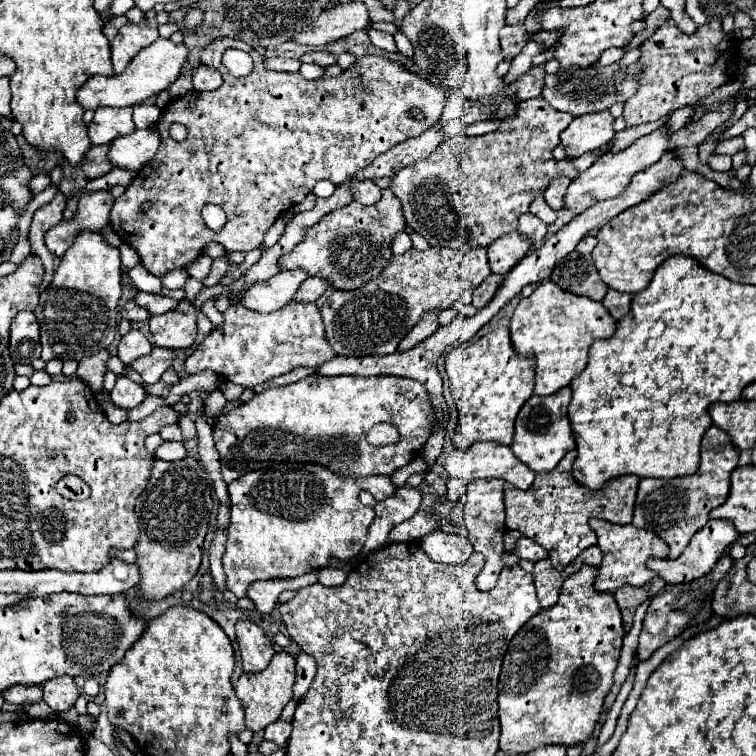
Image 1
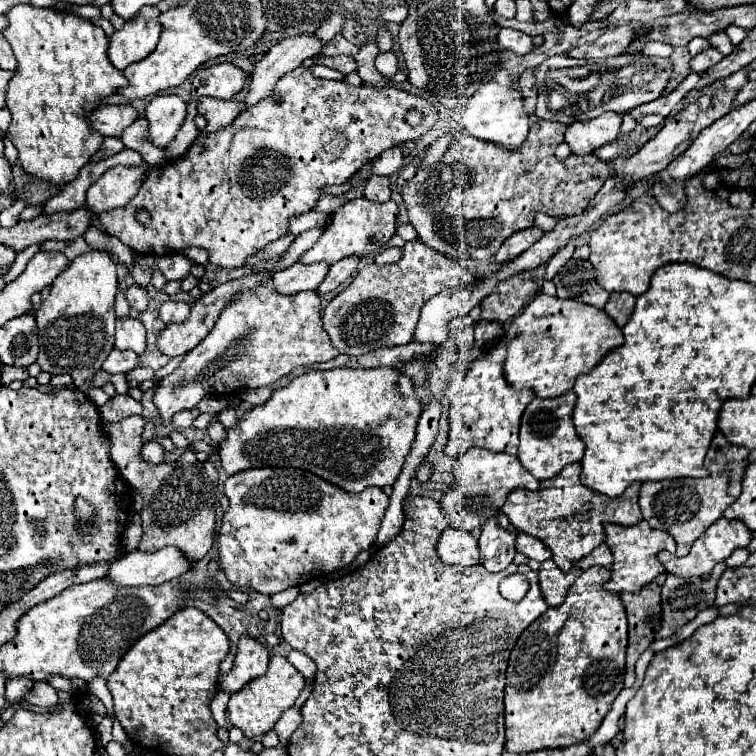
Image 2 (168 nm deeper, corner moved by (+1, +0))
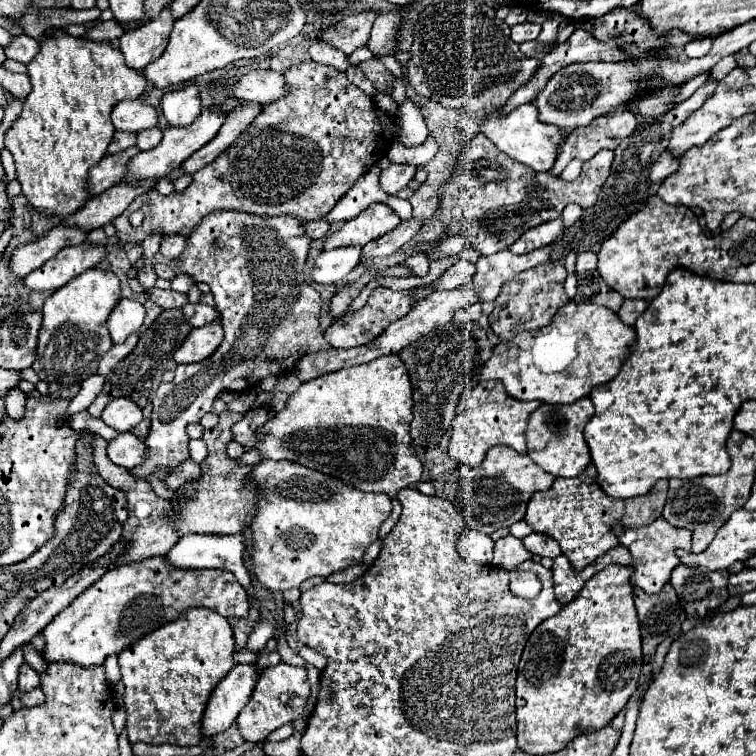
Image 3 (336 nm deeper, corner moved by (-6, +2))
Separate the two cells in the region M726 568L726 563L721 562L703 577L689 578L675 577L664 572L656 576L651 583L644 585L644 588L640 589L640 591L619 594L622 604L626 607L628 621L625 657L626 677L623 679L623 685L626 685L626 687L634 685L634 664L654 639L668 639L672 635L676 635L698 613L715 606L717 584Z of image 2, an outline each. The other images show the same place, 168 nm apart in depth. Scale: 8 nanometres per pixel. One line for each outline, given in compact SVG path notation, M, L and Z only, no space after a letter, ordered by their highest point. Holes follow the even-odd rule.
M725 562L715 565L712 571L703 577L675 577L667 574L666 582L661 588L661 620L655 639L668 639L676 635L686 623L692 621L698 613L715 606L718 581L727 568Z
M666 572L661 573L640 591L619 594L622 604L626 607L628 621L626 677L623 679L623 685L626 687L634 685L634 664L655 639L661 620L661 588L666 578Z

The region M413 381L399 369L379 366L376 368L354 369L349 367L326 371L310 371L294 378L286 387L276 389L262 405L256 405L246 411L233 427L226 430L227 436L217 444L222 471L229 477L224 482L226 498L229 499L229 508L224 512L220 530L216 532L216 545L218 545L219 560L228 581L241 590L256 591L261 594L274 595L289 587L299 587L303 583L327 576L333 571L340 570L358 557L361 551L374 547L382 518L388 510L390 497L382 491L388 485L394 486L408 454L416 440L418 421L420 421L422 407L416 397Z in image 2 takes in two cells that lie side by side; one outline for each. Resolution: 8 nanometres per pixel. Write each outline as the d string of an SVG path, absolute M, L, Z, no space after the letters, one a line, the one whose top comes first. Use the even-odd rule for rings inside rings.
M379 366L376 368L354 369L349 367L337 368L326 371L310 371L294 378L286 387L276 389L262 405L256 405L253 409L246 411L244 417L240 417L233 427L226 430L227 436L224 440L217 444L218 454L222 471L226 475L231 476L236 473L241 473L245 469L254 469L262 467L280 467L280 468L295 468L312 472L322 479L337 485L337 488L342 488L344 491L352 493L361 493L367 487L383 488L388 485L394 486L405 462L407 462L408 454L412 450L414 440L416 440L418 421L420 421L422 407L420 401L416 397L416 391L413 381L399 369L392 367Z
M295 468L245 469L226 479L224 491L229 508L223 513L220 530L216 532L217 565L236 588L268 596L350 566L361 551L374 547L390 503L390 497L380 487L367 487L361 493L352 493L337 488L319 475Z

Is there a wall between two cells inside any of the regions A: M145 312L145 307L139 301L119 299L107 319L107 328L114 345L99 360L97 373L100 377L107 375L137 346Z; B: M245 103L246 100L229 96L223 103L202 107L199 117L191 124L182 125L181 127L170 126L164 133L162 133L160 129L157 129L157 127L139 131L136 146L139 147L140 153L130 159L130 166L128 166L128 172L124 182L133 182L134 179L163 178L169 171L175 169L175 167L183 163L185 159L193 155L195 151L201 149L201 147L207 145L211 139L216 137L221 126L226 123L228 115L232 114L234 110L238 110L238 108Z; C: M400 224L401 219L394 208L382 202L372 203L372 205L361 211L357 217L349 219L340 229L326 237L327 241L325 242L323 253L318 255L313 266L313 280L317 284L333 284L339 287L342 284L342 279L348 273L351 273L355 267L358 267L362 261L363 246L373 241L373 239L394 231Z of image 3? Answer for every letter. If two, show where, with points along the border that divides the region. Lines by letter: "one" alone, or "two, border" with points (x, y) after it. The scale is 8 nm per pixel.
A: two, border (139, 333), (133, 331), (122, 342), (114, 344)
B: two, border (163, 133), (161, 140), (155, 146), (148, 150), (140, 151)
C: two, border (362, 247), (349, 245), (324, 250)

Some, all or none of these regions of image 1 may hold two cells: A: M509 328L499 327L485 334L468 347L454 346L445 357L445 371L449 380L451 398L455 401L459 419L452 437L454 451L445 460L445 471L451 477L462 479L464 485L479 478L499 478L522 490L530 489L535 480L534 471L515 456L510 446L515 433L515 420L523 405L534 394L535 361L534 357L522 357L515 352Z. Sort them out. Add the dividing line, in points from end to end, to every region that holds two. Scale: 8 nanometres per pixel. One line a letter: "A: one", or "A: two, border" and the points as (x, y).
A: two, border (509, 446), (493, 441), (478, 441), (467, 448), (454, 448)

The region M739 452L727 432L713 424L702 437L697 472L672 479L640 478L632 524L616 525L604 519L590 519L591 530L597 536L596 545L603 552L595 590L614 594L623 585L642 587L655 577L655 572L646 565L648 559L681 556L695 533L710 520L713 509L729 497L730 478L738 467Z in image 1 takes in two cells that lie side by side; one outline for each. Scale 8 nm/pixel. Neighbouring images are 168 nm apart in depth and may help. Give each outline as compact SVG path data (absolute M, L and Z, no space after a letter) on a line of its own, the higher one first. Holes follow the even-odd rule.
M713 424L702 437L697 472L672 479L640 478L632 524L657 533L670 547L668 558L677 559L695 533L710 520L713 509L729 497L730 478L732 471L738 467L739 452L727 432Z
M592 518L589 521L591 530L597 536L596 545L603 552L603 561L598 568L597 578L594 583L595 590L612 593L623 585L642 587L655 577L655 572L649 570L646 561L650 558L668 558L670 547L657 536L657 533L635 527L633 524L616 525L604 519Z

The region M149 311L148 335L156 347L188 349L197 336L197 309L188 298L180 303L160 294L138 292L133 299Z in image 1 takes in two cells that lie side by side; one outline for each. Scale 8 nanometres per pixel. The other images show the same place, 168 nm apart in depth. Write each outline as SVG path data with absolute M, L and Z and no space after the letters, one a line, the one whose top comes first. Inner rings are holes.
M138 292L133 300L140 307L147 309L150 315L162 315L179 307L179 302L173 298L148 292Z
M188 298L174 311L162 315L150 315L148 335L156 347L164 349L188 349L197 336L197 309Z

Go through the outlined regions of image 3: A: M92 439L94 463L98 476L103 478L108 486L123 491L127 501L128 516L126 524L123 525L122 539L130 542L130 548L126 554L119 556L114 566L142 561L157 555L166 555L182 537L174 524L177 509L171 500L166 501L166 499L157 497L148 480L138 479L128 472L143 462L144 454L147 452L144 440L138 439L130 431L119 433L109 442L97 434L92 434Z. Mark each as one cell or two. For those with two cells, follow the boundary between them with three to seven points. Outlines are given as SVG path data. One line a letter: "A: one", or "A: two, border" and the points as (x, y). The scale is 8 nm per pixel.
A: two, border (106, 442), (104, 444), (106, 455), (115, 464), (128, 469)

